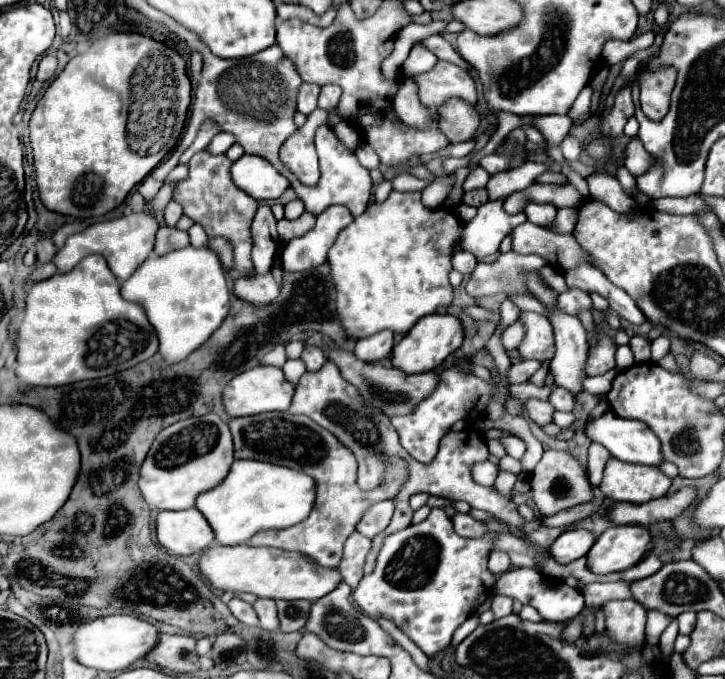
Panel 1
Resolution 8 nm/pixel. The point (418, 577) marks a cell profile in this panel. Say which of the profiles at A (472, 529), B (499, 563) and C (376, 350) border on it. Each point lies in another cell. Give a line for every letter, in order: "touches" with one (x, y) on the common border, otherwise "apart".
A: touches (464, 536)
B: touches (487, 564)
C: apart

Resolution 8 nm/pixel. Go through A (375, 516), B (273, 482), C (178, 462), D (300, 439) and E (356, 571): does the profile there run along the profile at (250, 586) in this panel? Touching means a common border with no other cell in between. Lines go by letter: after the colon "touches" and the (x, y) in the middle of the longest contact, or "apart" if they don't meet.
A: apart
B: touches (230, 545)
C: apart
D: touches (293, 551)
E: touches (340, 573)

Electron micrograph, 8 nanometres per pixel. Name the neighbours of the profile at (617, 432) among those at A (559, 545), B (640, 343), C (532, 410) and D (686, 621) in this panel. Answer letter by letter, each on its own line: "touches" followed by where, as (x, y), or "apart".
A: apart
B: apart
C: apart
D: apart

